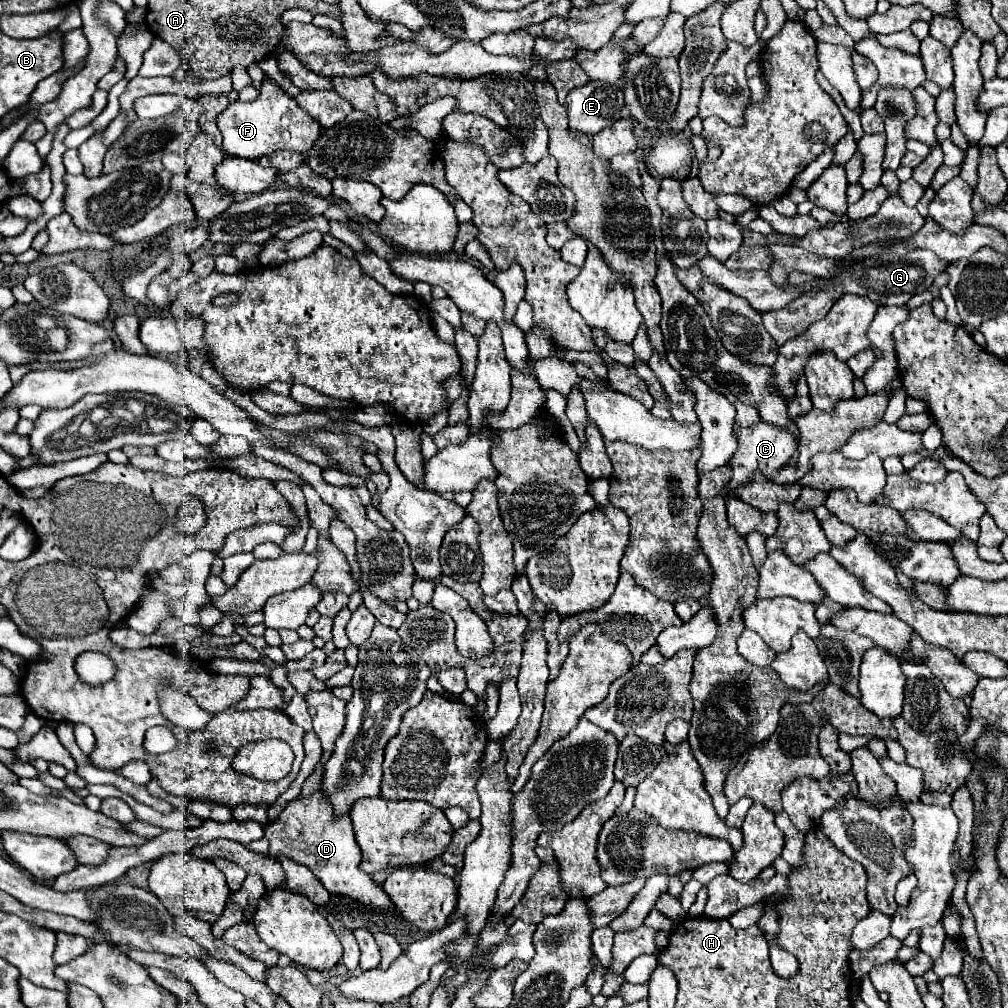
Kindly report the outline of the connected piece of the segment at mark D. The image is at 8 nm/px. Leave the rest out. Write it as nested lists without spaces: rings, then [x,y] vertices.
[[[315,792],[307,800],[293,800],[285,806],[285,810],[279,814],[277,820],[269,822],[265,828],[265,838],[257,842],[249,842],[245,848],[257,852],[257,854],[267,854],[267,856],[285,856],[295,860],[297,864],[307,866],[319,882],[337,896],[351,898],[365,908],[371,908],[375,912],[383,912],[389,916],[389,920],[399,922],[395,916],[395,906],[385,894],[385,890],[363,870],[359,870],[361,862],[361,850],[357,850],[355,842],[355,832],[351,826],[349,814],[343,818],[333,816],[333,808],[323,802],[323,792]]]

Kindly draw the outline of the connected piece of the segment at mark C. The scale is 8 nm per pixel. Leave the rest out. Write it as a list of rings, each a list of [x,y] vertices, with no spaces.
[[[759,422],[751,428],[741,428],[741,426],[735,426],[735,438],[739,442],[739,448],[737,452],[733,454],[733,458],[729,460],[729,466],[731,466],[731,480],[727,482],[725,486],[725,492],[729,496],[733,496],[733,490],[737,490],[739,486],[743,484],[751,484],[753,482],[753,474],[761,474],[765,480],[771,480],[777,470],[793,456],[793,452],[797,450],[797,444],[795,444],[795,438],[793,434],[789,434],[787,430],[779,428],[779,426],[771,426],[771,424],[765,424],[765,422]]]

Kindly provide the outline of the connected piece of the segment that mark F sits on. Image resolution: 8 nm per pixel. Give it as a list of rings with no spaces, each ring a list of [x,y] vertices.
[[[265,78],[261,84],[261,92],[251,102],[231,102],[229,108],[217,118],[217,126],[223,134],[223,150],[237,158],[257,160],[263,154],[275,150],[295,150],[305,154],[315,146],[321,136],[321,124],[303,110],[295,98],[291,98],[277,82]]]

